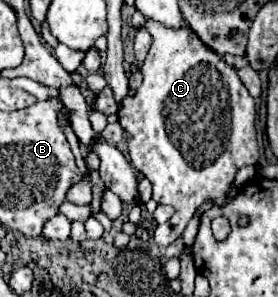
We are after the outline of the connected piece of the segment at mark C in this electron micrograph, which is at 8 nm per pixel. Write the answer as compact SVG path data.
M146 21L144 27L150 31L154 43L144 59L144 65L140 67L144 75L142 85L134 97L124 99L124 115L120 115L120 125L132 135L128 141L128 153L132 165L154 185L152 197L158 203L172 205L176 209L176 213L164 225L158 225L152 235L156 245L166 247L182 235L186 223L206 199L226 203L232 195L236 195L232 181L240 167L258 163L260 153L256 143L256 105L234 67L228 67L218 53L206 49L188 27L170 29L156 21Z

